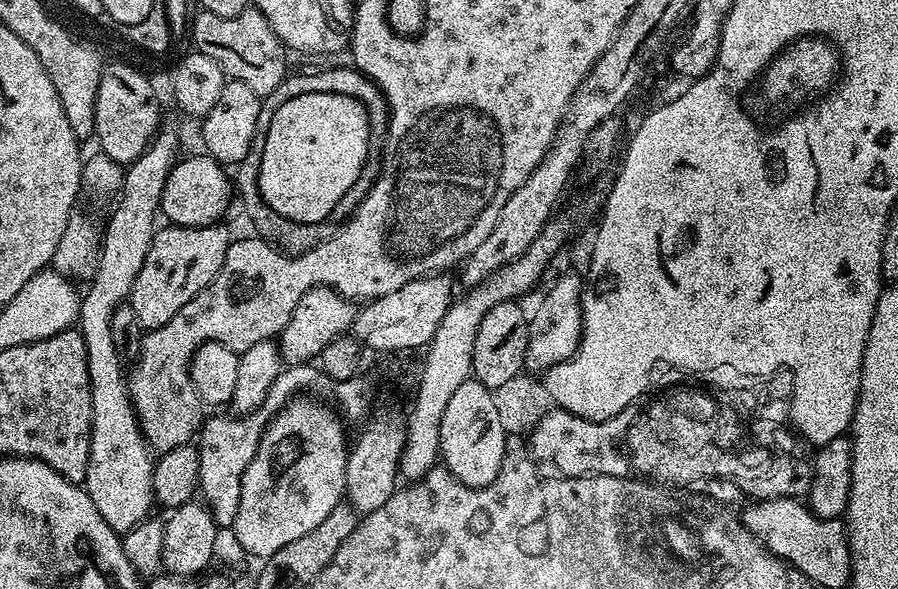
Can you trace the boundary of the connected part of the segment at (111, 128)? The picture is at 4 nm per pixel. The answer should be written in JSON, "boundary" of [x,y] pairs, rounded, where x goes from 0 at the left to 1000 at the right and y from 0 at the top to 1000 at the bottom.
{"boundary":[[[139,105],[121,107],[117,114],[114,132],[109,139],[109,160],[105,180],[105,238],[111,243],[110,256],[121,265],[125,273],[135,282],[148,278],[164,255],[173,234],[178,211],[178,170],[174,165],[174,149],[164,136],[165,129],[155,115],[149,115]]]}

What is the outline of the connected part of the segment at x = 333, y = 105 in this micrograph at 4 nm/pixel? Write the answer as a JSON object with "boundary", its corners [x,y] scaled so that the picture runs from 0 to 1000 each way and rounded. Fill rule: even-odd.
{"boundary":[[[332,160],[310,187],[305,187],[305,200],[301,200],[301,214],[292,224],[292,282],[284,317],[290,321],[290,334],[301,350],[301,357],[310,357],[314,370],[323,370],[327,377],[359,377],[370,365],[372,350],[376,350],[376,336],[399,309],[399,295],[411,277],[410,273],[410,190],[405,185],[406,171],[395,163],[376,160]]]}

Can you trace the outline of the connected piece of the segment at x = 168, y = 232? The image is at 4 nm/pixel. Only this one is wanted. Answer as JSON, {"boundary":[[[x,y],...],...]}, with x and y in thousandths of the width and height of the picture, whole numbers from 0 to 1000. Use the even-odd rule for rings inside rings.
{"boundary":[[[244,379],[231,380],[228,387],[203,387],[183,384],[169,404],[167,431],[149,472],[145,520],[154,533],[157,559],[168,560],[185,553],[212,506],[216,506],[243,465],[252,438],[256,399]]]}

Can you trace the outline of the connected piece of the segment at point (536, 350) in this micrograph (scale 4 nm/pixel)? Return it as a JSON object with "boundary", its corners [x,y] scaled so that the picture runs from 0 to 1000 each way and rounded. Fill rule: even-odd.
{"boundary":[[[636,462],[624,465],[624,472],[607,499],[595,533],[588,545],[587,598],[585,626],[592,635],[601,635],[621,618],[629,618],[643,598],[647,570],[647,520],[649,470]]]}

